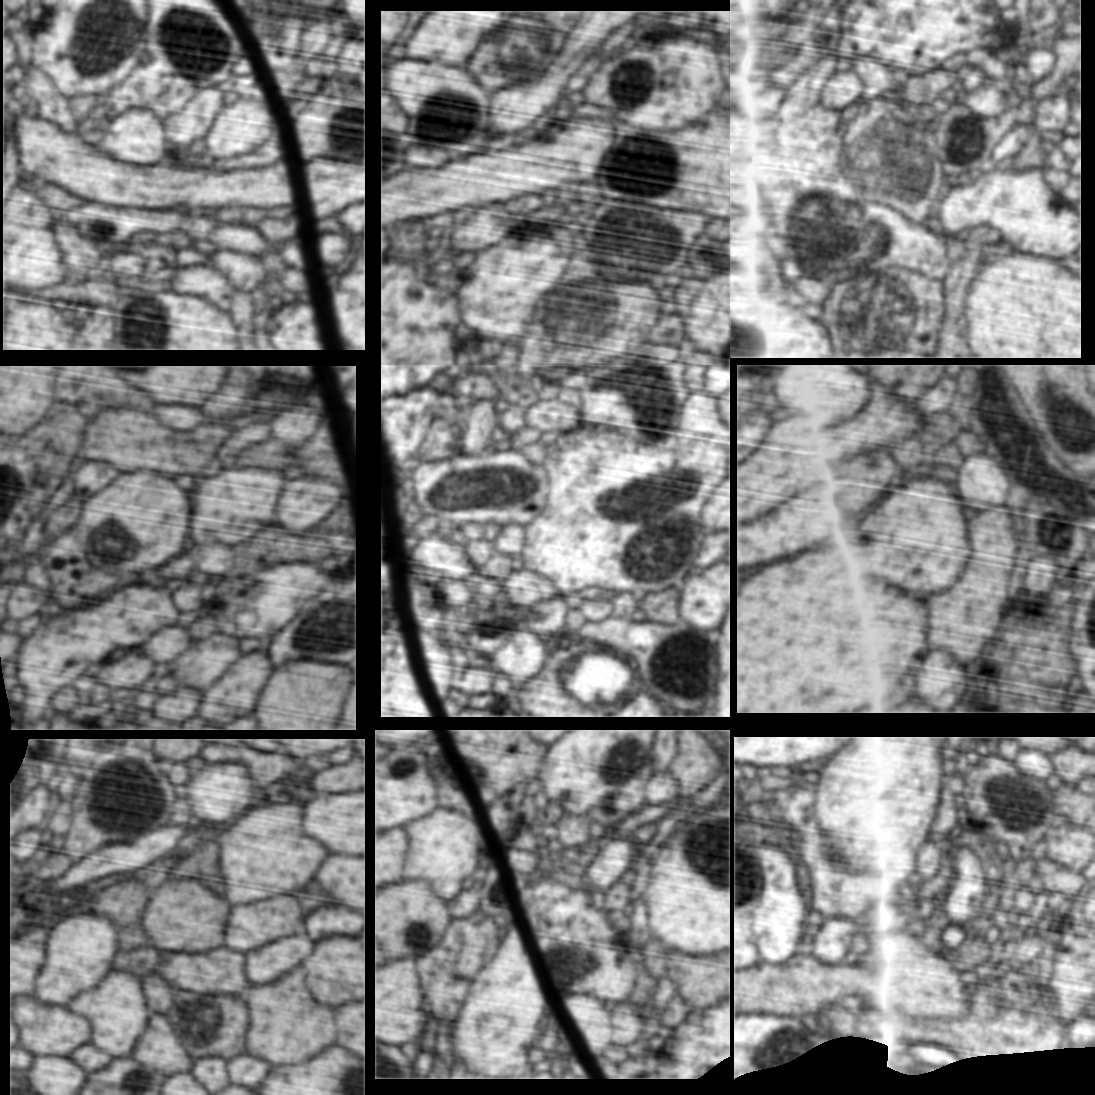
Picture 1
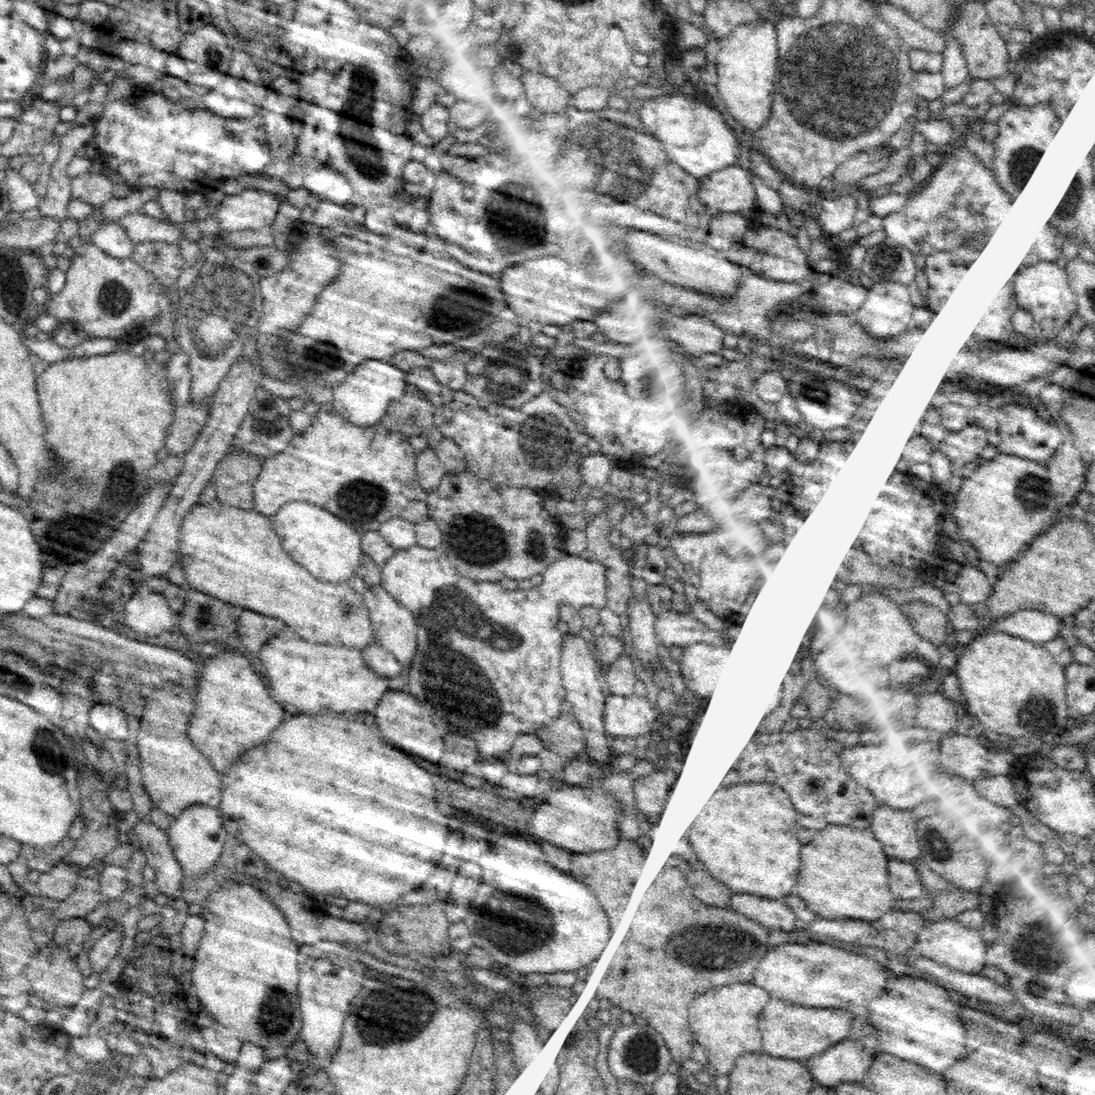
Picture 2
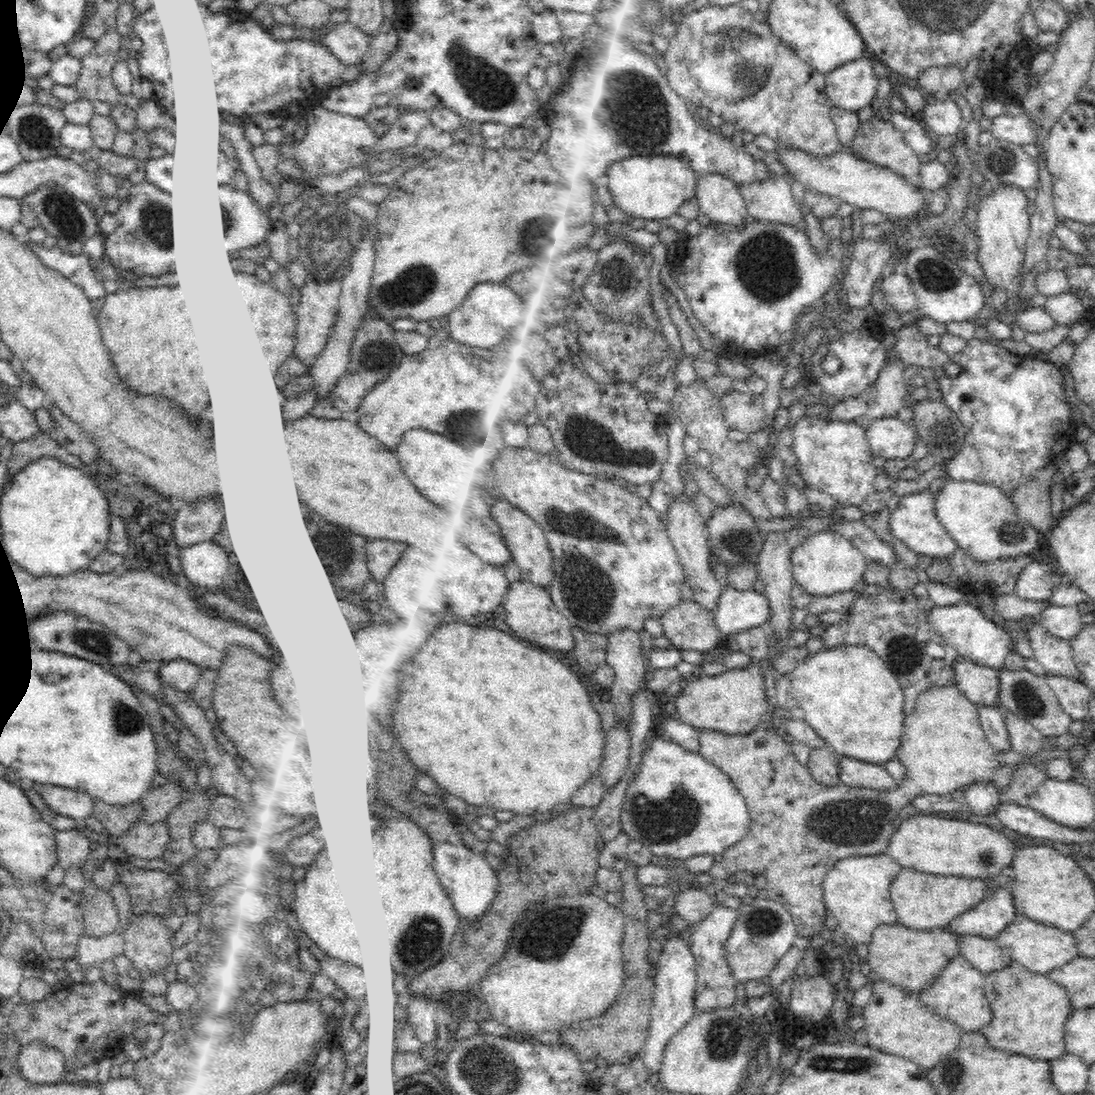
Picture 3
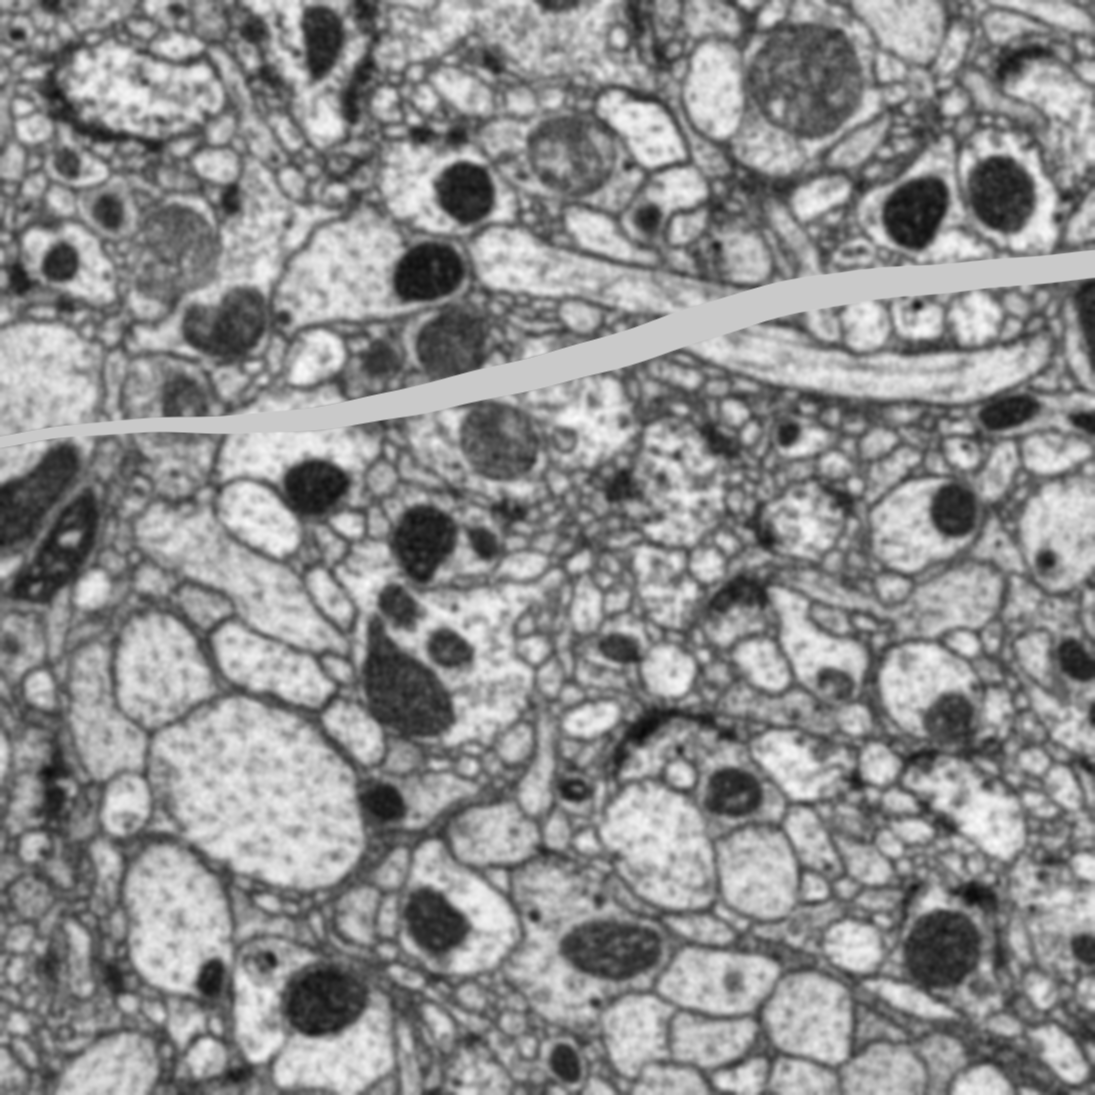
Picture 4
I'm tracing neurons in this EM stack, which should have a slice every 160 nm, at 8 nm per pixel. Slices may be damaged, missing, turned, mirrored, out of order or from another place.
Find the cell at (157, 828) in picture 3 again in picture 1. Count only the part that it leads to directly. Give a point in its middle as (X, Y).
(1071, 765)

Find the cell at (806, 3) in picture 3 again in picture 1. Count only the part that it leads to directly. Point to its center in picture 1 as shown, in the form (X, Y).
(451, 32)

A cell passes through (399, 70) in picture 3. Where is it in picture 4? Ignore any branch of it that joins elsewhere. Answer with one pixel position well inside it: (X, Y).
(314, 36)

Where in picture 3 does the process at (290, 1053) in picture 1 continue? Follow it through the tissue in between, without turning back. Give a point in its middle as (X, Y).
(1029, 1010)

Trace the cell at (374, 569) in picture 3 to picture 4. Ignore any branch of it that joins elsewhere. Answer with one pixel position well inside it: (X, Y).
(206, 608)

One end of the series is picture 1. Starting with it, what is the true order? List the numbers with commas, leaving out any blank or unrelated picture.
1, 4, 2, 3

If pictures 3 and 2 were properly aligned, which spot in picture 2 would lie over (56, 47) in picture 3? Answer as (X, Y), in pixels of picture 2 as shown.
(6, 102)

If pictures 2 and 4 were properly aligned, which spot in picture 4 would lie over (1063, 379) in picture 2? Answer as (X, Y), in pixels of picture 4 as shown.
(997, 399)

